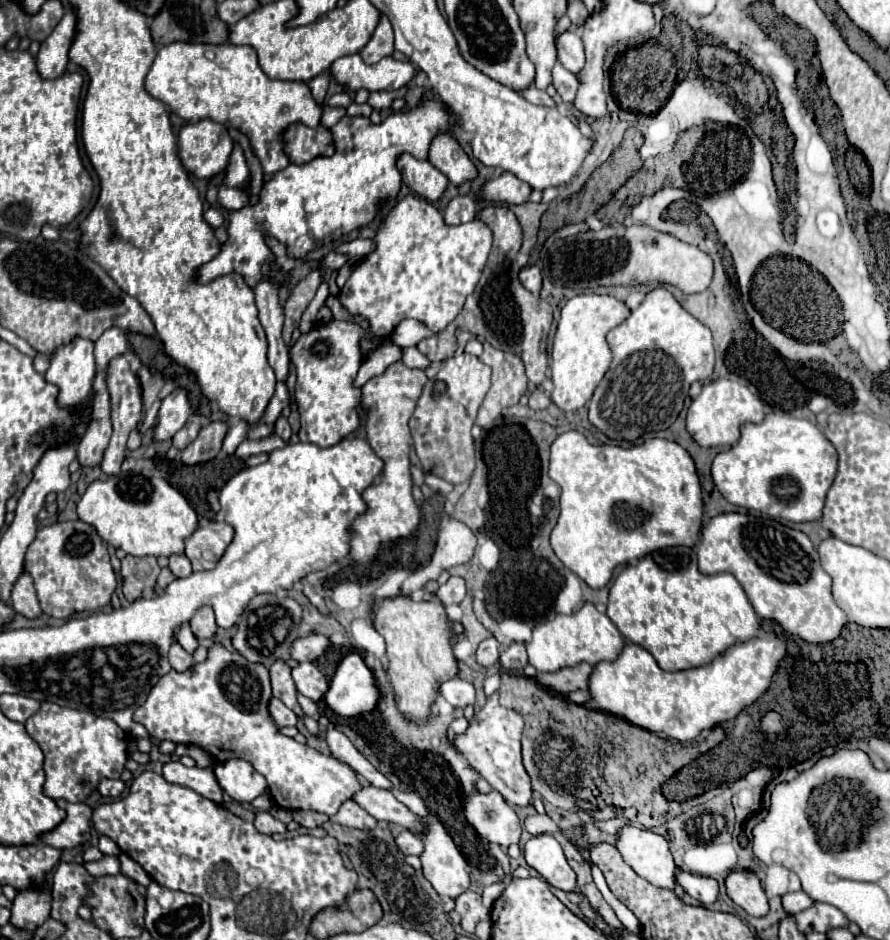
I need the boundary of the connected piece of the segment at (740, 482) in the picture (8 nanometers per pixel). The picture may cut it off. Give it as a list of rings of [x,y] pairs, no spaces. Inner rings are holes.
[[[768,414],[760,424],[742,424],[740,440],[730,450],[720,452],[712,462],[712,480],[722,496],[748,510],[760,510],[774,518],[786,518],[792,522],[820,520],[824,508],[824,496],[832,478],[836,478],[838,454],[832,442],[818,430],[816,424],[786,414]]]

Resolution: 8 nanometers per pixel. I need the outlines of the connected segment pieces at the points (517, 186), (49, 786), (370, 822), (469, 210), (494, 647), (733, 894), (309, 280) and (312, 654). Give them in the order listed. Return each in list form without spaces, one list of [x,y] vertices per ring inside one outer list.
[[[502,172],[500,176],[488,180],[480,192],[482,198],[486,198],[490,204],[502,202],[502,204],[522,204],[530,198],[532,186],[516,178],[512,172]]]
[[[44,702],[26,722],[26,730],[44,752],[44,794],[52,800],[62,798],[66,802],[82,802],[102,778],[120,778],[124,770],[128,734],[108,718]]]
[[[346,800],[338,814],[334,814],[330,820],[342,824],[342,826],[350,826],[350,828],[362,828],[362,830],[370,830],[372,826],[376,826],[376,820],[366,812],[362,810],[354,800]]]
[[[456,196],[444,210],[444,220],[448,224],[470,222],[476,218],[476,202],[474,196]]]
[[[488,638],[484,642],[480,642],[478,650],[476,650],[476,662],[484,668],[490,668],[494,662],[498,662],[500,654],[498,654],[498,642],[496,638]]]
[[[750,870],[730,872],[726,876],[726,892],[732,902],[744,908],[750,916],[764,916],[768,912],[768,898],[758,876]]]
[[[314,270],[314,272],[310,272],[304,280],[300,280],[300,282],[290,290],[290,296],[288,296],[286,304],[284,304],[286,320],[284,320],[284,328],[282,328],[282,340],[284,340],[286,344],[290,344],[292,332],[294,332],[294,328],[296,328],[296,324],[300,322],[302,312],[306,310],[306,306],[308,306],[310,300],[314,298],[320,280],[322,280],[322,272],[320,272],[320,270]]]
[[[308,634],[302,636],[298,640],[294,640],[292,648],[290,648],[290,658],[296,662],[314,662],[318,656],[324,654],[324,650],[328,648],[328,638],[322,634]]]

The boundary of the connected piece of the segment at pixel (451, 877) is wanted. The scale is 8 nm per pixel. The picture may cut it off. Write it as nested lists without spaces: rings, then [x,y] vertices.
[[[426,816],[422,818],[424,828],[422,828],[422,842],[424,842],[424,852],[420,854],[420,862],[422,862],[422,874],[424,878],[432,884],[432,888],[442,896],[442,898],[456,898],[460,896],[464,890],[468,890],[470,886],[470,876],[468,876],[468,862],[464,860],[464,856],[460,854],[460,850],[456,848],[454,840],[448,836],[448,832],[444,830],[444,826],[440,824],[438,818],[434,816]]]

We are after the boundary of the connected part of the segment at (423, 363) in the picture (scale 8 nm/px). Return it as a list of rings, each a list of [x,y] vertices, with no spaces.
[[[406,348],[404,350],[404,356],[402,356],[402,362],[408,366],[408,368],[426,368],[430,364],[430,360],[418,352],[418,348]]]

